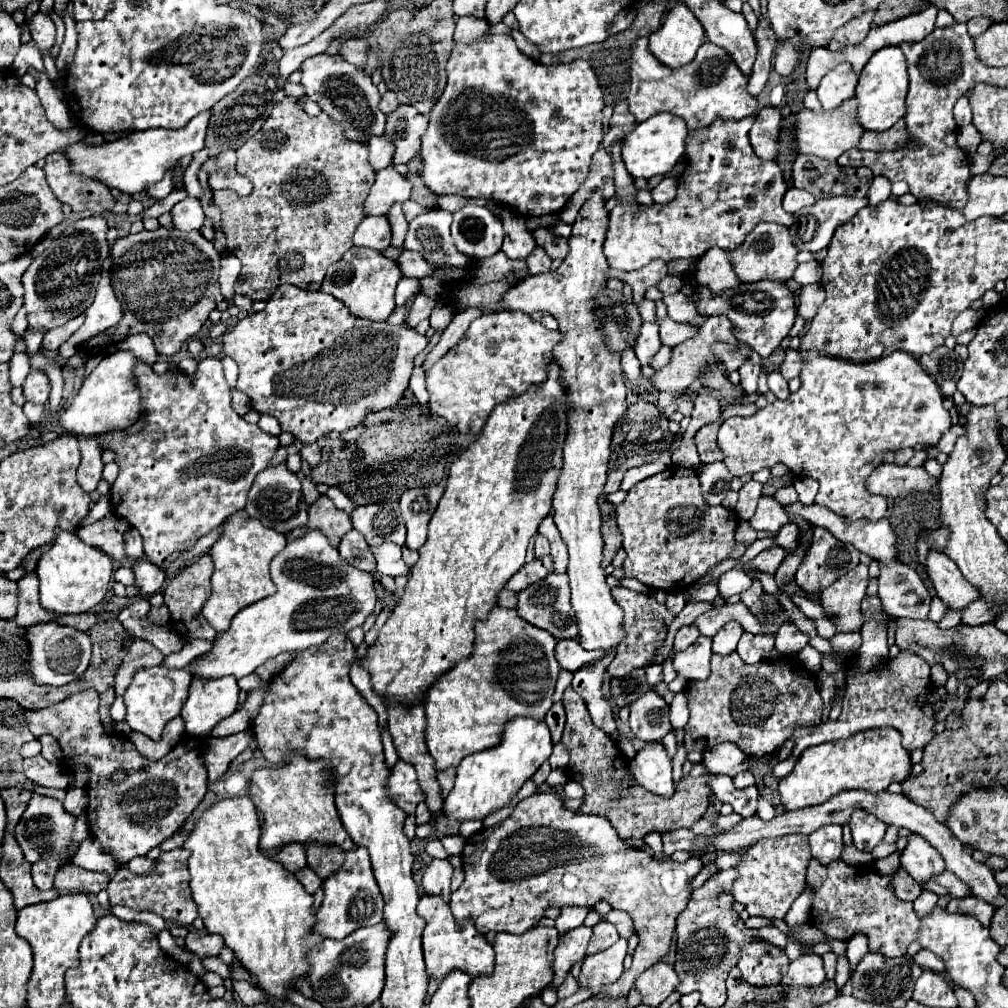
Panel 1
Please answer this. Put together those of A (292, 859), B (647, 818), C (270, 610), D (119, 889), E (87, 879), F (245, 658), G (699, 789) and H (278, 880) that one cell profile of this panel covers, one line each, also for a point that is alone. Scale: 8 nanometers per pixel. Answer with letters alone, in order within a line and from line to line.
A
B G
C F
D
E
H

